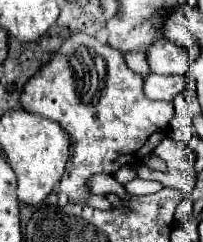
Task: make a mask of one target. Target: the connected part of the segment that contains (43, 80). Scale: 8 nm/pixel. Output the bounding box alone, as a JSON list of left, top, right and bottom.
[20,33,174,205]

